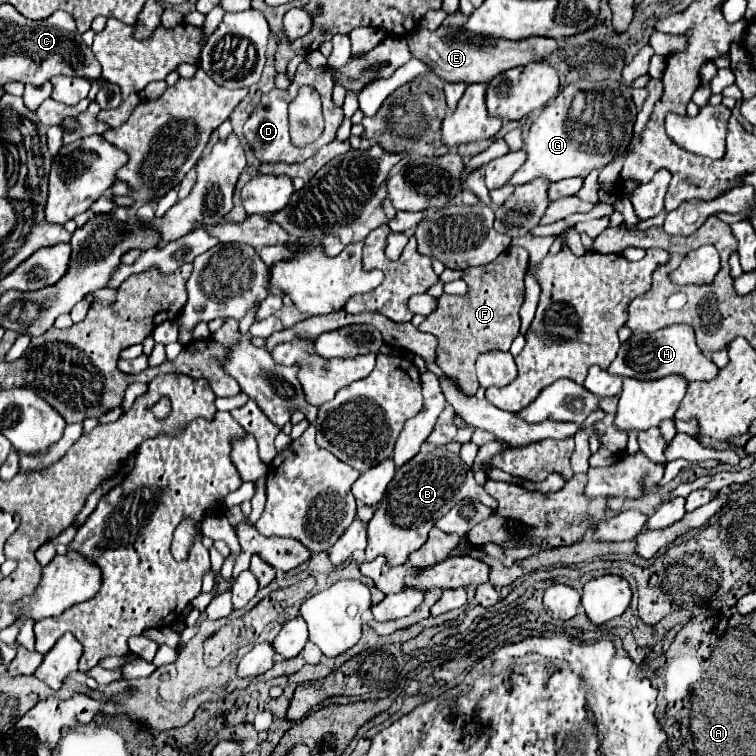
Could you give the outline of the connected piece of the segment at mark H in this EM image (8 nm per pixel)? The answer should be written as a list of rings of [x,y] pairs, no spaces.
[[[671,325],[653,333],[633,333],[619,349],[615,361],[607,369],[611,375],[655,381],[667,375],[681,375],[687,381],[709,381],[717,375],[717,367],[711,359],[707,359],[697,343],[695,333],[687,325]]]

